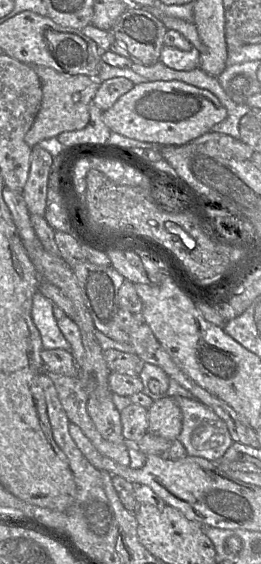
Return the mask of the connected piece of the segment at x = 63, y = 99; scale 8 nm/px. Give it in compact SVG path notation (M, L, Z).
M32 67L41 81L42 102L38 114L24 138L31 148L38 145L40 141L57 137L63 132L83 129L90 119L89 104L102 82L87 75L70 75L50 67Z

